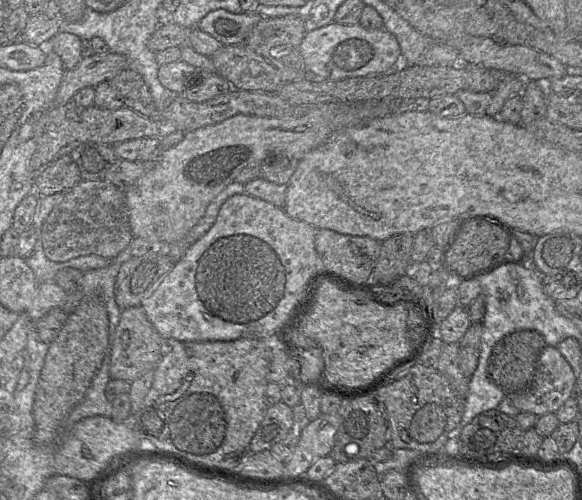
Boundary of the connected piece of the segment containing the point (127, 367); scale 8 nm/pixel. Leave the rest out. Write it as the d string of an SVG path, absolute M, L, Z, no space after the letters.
M142 306L123 310L110 344L111 379L125 380L130 383L140 379L156 368L162 353L163 338L152 326Z

